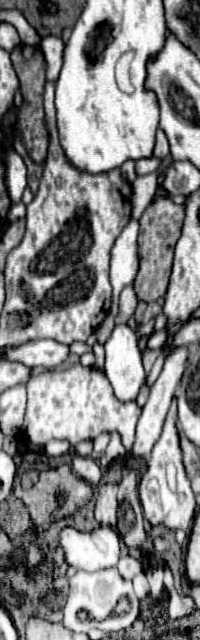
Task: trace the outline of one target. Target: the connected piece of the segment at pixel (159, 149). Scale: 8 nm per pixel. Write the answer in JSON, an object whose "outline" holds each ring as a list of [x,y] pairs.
{"outline":[[[161,129],[157,131],[157,143],[155,143],[153,155],[157,159],[167,159],[169,157],[169,143],[167,143],[167,137],[165,137],[165,133]]]}

